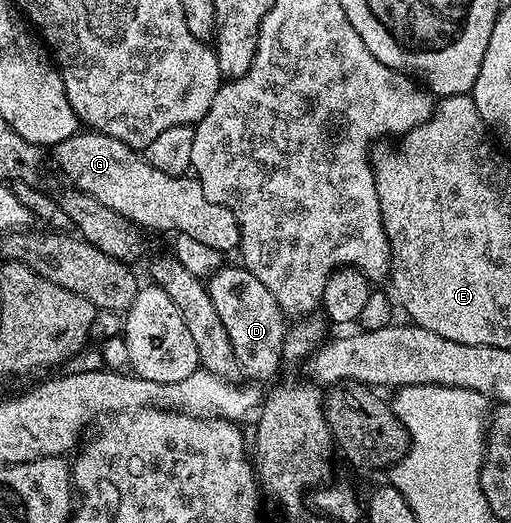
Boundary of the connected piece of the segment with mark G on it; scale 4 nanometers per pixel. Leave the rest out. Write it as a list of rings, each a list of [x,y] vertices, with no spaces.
[[[79,131],[52,146],[51,161],[61,165],[70,186],[82,189],[99,199],[103,207],[111,207],[119,216],[127,218],[142,230],[170,229],[170,234],[186,233],[213,247],[222,255],[241,244],[239,223],[227,207],[211,203],[203,195],[203,187],[192,176],[166,175],[151,167],[144,152],[132,149],[127,143],[106,133]]]

